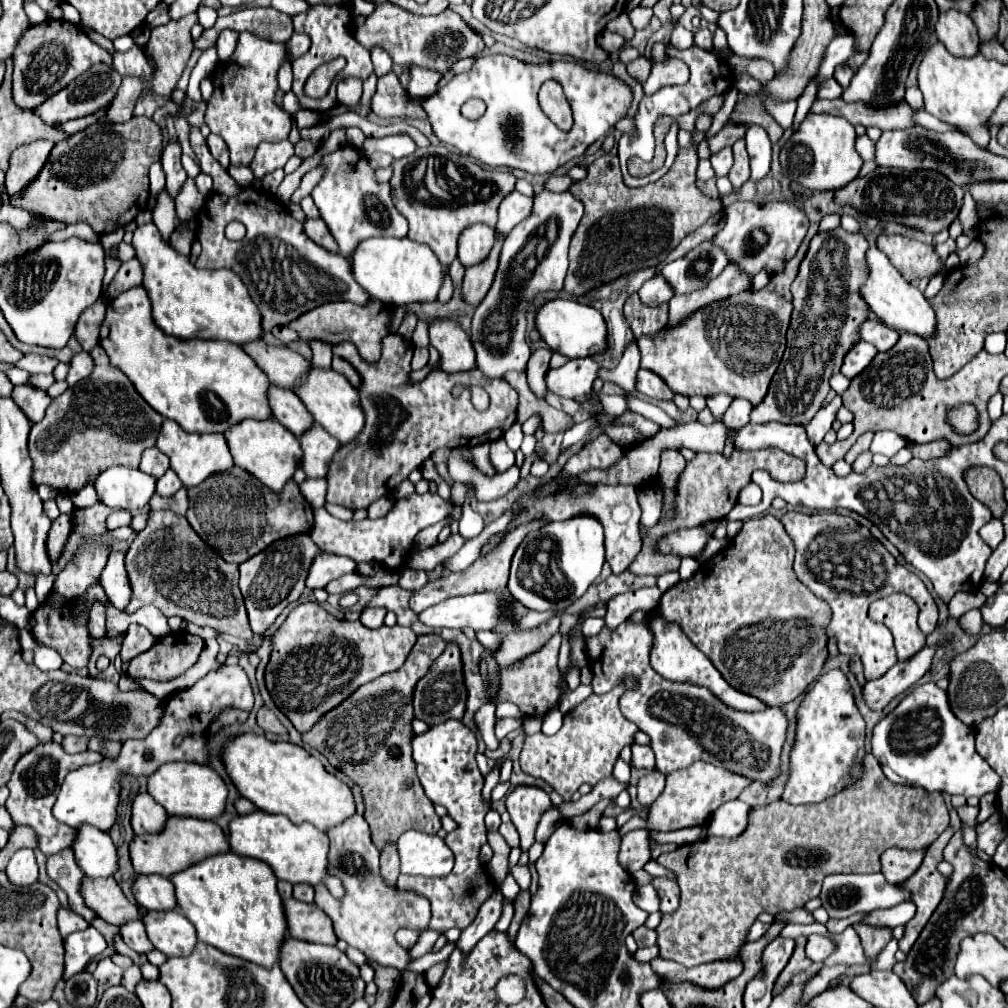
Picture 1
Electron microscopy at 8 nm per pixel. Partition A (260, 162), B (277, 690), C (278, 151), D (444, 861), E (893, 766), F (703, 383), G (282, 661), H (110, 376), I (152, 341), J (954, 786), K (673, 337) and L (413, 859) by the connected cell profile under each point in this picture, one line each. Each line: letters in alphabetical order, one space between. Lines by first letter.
A C
B G
D L
E J
F K
H
I

